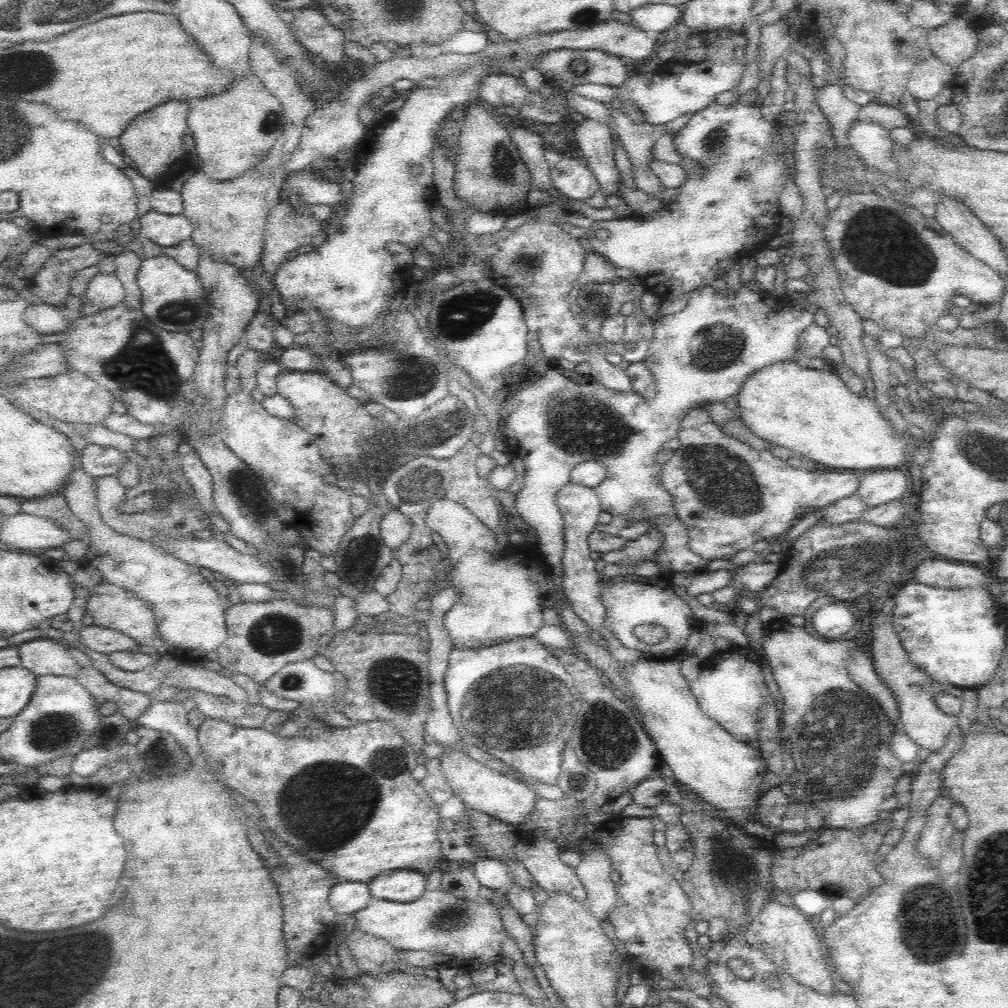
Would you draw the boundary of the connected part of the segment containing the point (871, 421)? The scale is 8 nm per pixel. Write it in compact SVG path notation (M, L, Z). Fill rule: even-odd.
M778 360L771 362L744 380L737 394L736 409L740 422L750 432L764 438L776 446L786 446L792 452L804 454L814 462L828 468L878 468L896 467L905 464L910 451L904 439L894 433L890 422L882 416L874 400L867 396L857 396L830 367L812 369L798 360Z

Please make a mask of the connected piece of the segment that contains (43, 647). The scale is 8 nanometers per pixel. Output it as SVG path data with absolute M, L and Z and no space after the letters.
M36 638L18 646L20 665L37 676L76 677L81 667L70 655L68 647L59 640Z

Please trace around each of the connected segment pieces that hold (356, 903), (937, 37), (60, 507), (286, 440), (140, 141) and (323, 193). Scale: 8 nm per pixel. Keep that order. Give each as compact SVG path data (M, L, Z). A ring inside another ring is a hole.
M338 882L330 889L328 904L336 914L345 917L368 906L368 902L372 897L368 884L362 882Z
M957 13L946 24L925 32L934 56L946 64L961 65L976 50L978 37L970 25L970 17Z
M62 492L46 495L37 499L22 500L20 512L30 513L50 519L68 531L70 539L82 539L87 535L88 527L69 509Z
M242 388L236 394L229 394L226 404L222 407L222 416L217 430L224 444L264 481L264 488L272 495L284 526L298 530L302 536L302 542L307 542L310 548L318 551L322 556L333 555L343 536L354 524L355 518L362 516L368 510L366 498L338 487L336 483L324 483L324 476L331 474L333 465L324 461L312 432L308 432L291 419L282 419L268 414L262 404L254 400L250 391Z
M180 100L160 104L136 116L119 136L120 149L134 161L134 168L145 179L155 182L168 172L172 164L176 164L176 160L187 154L182 138L187 130L188 110L188 102Z
M311 170L288 173L283 186L283 195L297 194L303 202L310 205L334 207L343 200L343 192L337 181L322 180Z

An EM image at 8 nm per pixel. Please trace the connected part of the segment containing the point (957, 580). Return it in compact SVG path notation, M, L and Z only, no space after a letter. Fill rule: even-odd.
M924 560L920 566L916 566L914 580L920 584L944 589L990 586L986 574L980 568L948 560Z

